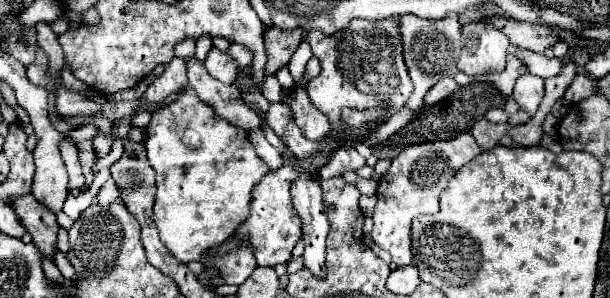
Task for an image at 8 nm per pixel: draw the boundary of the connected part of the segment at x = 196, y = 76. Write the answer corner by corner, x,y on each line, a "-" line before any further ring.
196,58
188,60
188,80
190,86
198,92
202,102
206,102
220,118
244,132
250,132
260,126
260,118
250,110
242,98
242,92
234,84
222,84
214,80
202,62

